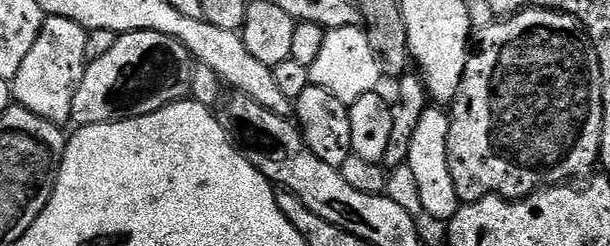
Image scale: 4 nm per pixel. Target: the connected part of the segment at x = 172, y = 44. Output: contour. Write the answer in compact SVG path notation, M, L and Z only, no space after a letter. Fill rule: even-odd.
M131 32L120 35L115 40L115 45L104 56L99 56L99 60L86 65L83 80L75 92L72 121L77 122L78 127L118 122L147 116L151 112L162 110L164 106L170 106L173 102L182 101L189 94L194 65L187 48L183 48L183 44L179 44L179 40L171 36L163 36L163 32Z

